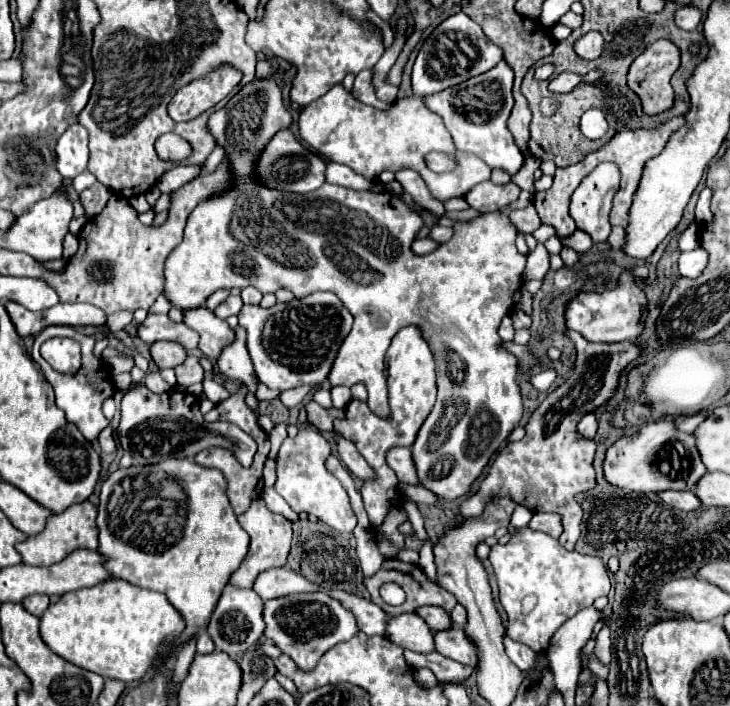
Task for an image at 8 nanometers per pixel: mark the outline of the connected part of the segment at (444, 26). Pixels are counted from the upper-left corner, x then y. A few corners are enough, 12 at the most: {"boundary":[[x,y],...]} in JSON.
{"boundary":[[465,13],[425,39],[413,95],[493,69],[503,51]]}

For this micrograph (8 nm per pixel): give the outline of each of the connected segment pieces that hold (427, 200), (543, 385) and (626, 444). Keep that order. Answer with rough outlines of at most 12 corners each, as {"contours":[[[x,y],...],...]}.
{"contours":[[[399,169],[395,179],[415,205],[437,215],[443,203],[429,193],[423,177],[413,169]],[[555,371],[529,377],[531,385],[545,391],[555,381]],[[649,421],[613,443],[605,479],[691,491],[707,473],[691,433]]]}

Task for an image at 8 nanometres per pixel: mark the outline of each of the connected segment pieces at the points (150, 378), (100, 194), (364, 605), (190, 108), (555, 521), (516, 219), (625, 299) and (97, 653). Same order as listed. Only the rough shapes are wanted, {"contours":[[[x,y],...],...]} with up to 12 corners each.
{"contours":[[[160,369],[147,373],[143,382],[161,394],[172,387],[161,377]],[[95,183],[79,201],[85,215],[93,219],[105,207],[111,191]],[[325,591],[355,611],[365,635],[385,635],[391,617],[379,605],[349,593]],[[219,67],[179,89],[175,121],[195,119],[231,93],[239,71]],[[535,513],[529,521],[533,531],[559,539],[563,525],[553,513]],[[534,205],[510,210],[517,231],[531,235],[543,225]],[[623,271],[615,289],[579,293],[565,325],[591,343],[633,341],[647,317],[635,278]],[[111,579],[67,593],[41,637],[133,683],[185,629],[163,593]]]}

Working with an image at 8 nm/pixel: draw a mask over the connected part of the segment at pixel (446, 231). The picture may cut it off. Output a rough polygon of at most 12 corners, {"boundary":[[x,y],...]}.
{"boundary":[[435,225],[429,233],[437,243],[449,241],[451,227]]}

